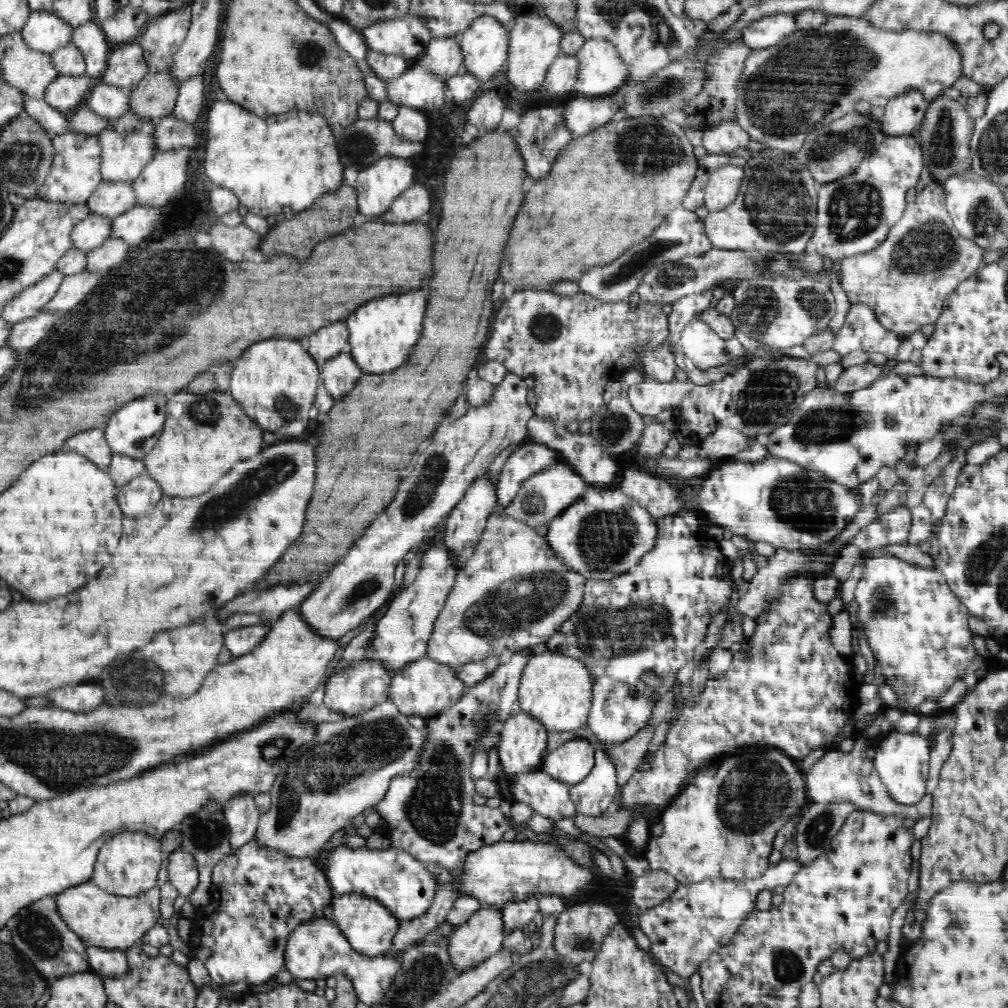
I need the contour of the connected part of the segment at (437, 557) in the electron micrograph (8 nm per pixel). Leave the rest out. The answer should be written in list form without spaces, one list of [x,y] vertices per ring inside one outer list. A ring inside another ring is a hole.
[[[424,547],[416,579],[411,585],[400,590],[400,593],[383,609],[369,642],[366,643],[364,659],[382,665],[384,670],[393,674],[411,665],[412,661],[419,661],[425,657],[434,623],[445,605],[449,592],[453,589],[457,573],[445,548]]]

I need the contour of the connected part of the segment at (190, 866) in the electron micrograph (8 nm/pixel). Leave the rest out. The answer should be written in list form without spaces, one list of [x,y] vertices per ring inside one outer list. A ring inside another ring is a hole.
[[[180,848],[168,854],[167,867],[169,882],[172,883],[179,894],[190,896],[198,886],[198,865],[192,854]]]

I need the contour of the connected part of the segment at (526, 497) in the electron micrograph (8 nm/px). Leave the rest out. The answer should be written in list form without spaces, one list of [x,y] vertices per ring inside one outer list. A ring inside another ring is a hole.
[[[565,461],[554,462],[550,467],[533,474],[520,485],[520,490],[511,500],[511,504],[504,508],[504,516],[511,516],[525,522],[533,529],[536,526],[548,525],[559,514],[562,514],[570,505],[574,504],[591,488],[590,483],[584,480]]]

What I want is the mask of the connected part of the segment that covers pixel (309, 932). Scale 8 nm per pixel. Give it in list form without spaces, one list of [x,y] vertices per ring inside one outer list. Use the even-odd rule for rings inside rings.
[[[314,917],[300,924],[287,940],[284,951],[284,966],[292,978],[312,980],[332,975],[347,975],[355,986],[357,997],[369,1007],[380,1004],[390,990],[396,974],[400,972],[400,962],[385,955],[364,957],[356,952],[348,939],[339,930],[336,921],[329,918]]]

